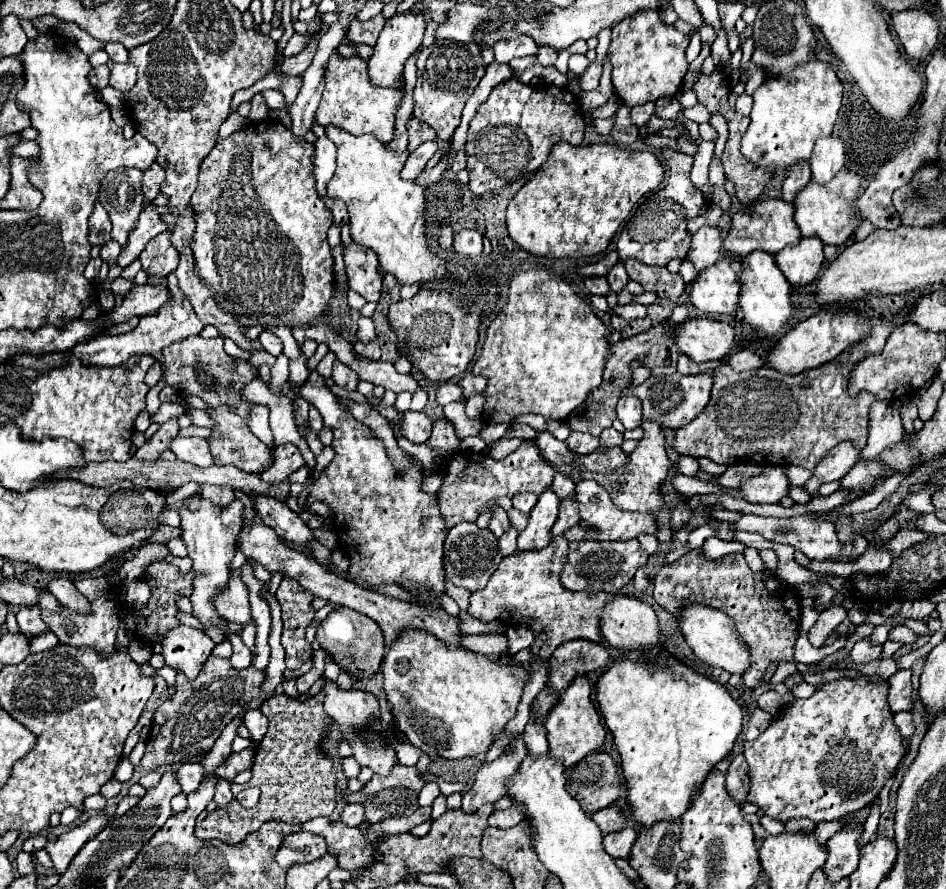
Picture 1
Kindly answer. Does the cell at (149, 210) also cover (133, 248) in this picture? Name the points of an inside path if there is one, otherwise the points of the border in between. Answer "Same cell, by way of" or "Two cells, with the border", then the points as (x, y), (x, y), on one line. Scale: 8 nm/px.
Same cell, by way of (142, 230)

